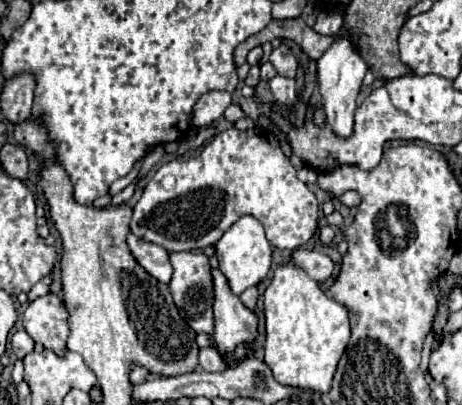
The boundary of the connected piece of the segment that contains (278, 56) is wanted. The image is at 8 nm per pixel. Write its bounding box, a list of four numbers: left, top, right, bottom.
[269,46,299,78]

